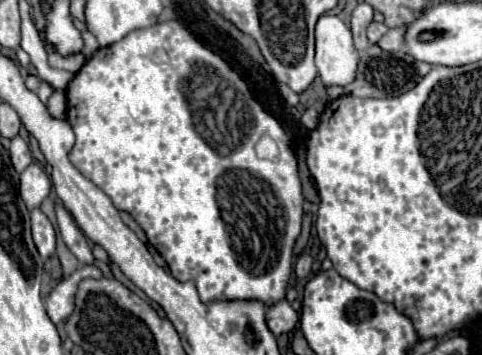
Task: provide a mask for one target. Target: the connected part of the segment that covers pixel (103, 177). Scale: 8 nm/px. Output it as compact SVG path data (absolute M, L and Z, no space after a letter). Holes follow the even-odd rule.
M170 20L164 24L154 24L144 30L134 30L132 34L124 36L120 42L114 42L112 46L98 48L98 52L86 60L86 64L74 74L70 84L66 86L66 118L76 134L76 142L68 154L70 162L88 178L92 180L104 194L110 196L112 204L118 210L128 212L134 216L134 220L142 226L142 230L148 236L148 242L160 252L160 256L166 260L170 274L178 282L194 280L198 288L198 296L204 304L216 302L216 300L260 300L264 306L276 304L278 300L284 300L288 278L292 272L292 250L294 242L300 234L302 224L302 184L298 178L298 162L296 154L290 148L290 136L280 126L276 118L272 118L250 94L246 82L208 46L202 46L190 30L178 22ZM262 134L270 134L280 148L278 156L278 172L266 170L266 160L260 160L254 152L254 144L260 140Z

